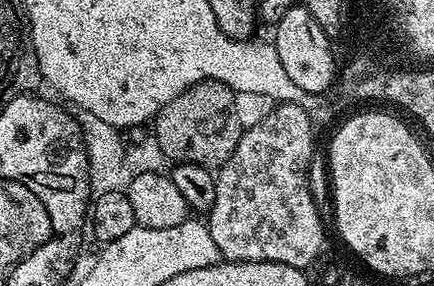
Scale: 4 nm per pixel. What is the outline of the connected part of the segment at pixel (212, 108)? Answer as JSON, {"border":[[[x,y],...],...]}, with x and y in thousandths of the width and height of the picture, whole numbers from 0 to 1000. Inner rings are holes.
{"border":[[[472,280],[426,308],[417,336],[389,350],[353,416],[353,465],[371,503],[371,528],[396,570],[433,566],[479,587],[502,587],[546,517],[565,451],[551,430],[551,385],[541,374],[546,332],[500,280]]]}

